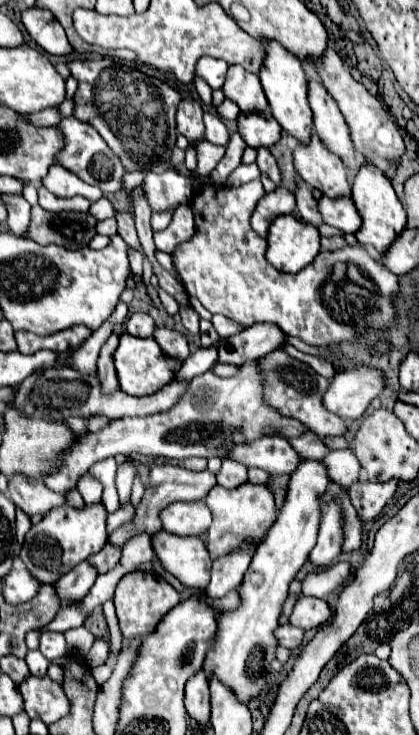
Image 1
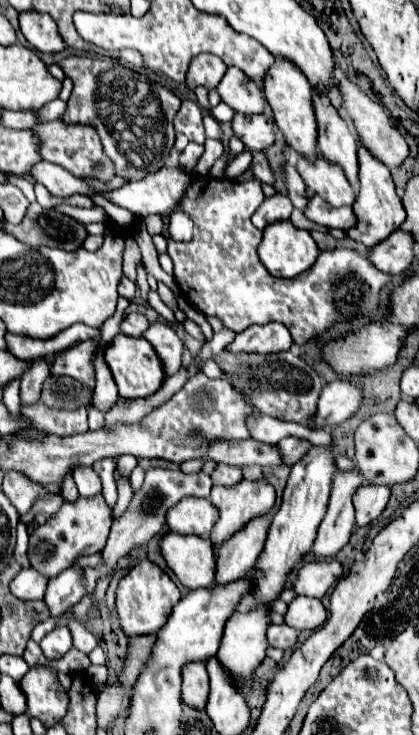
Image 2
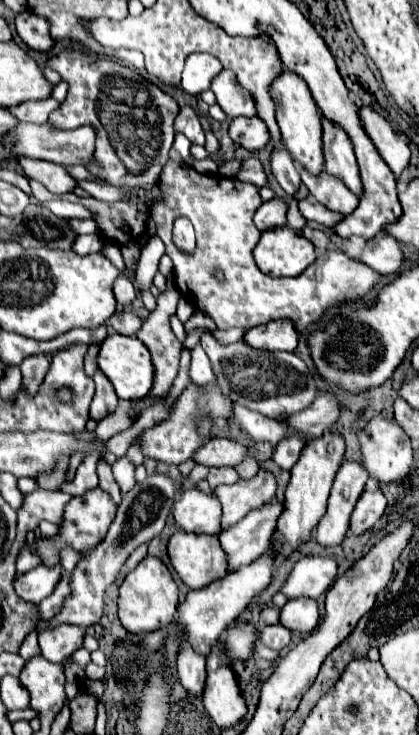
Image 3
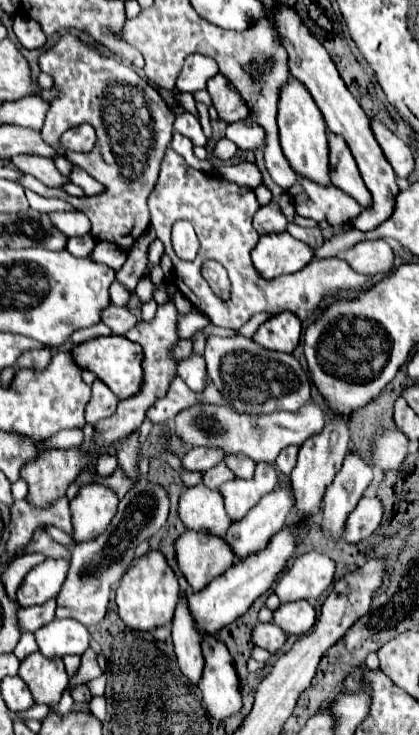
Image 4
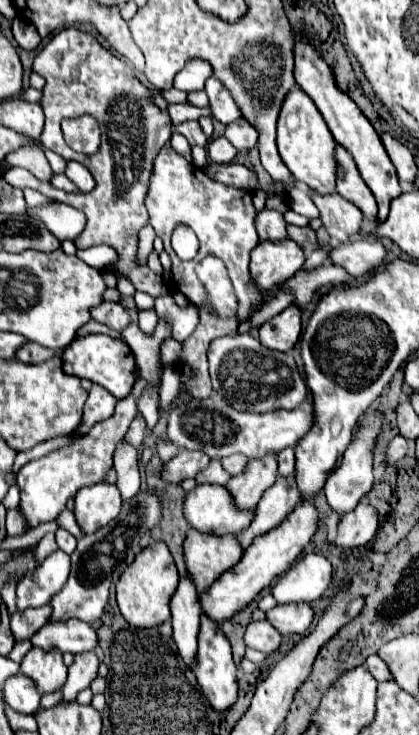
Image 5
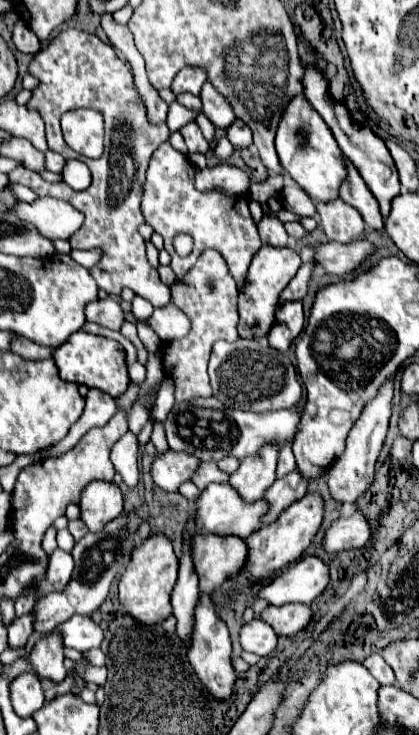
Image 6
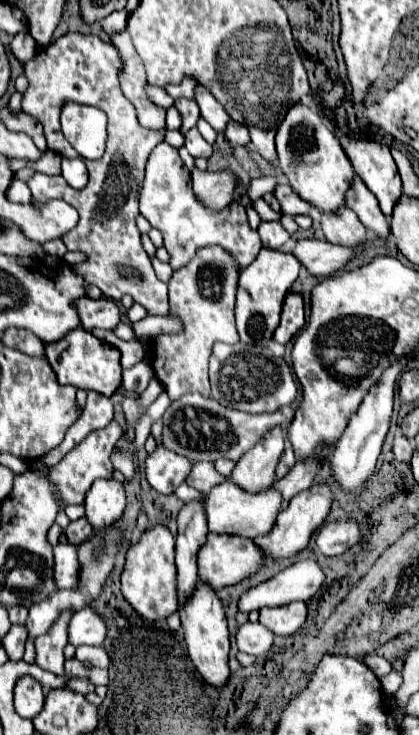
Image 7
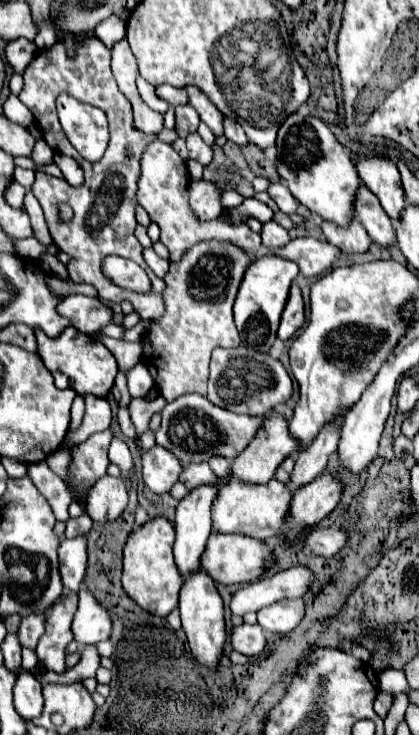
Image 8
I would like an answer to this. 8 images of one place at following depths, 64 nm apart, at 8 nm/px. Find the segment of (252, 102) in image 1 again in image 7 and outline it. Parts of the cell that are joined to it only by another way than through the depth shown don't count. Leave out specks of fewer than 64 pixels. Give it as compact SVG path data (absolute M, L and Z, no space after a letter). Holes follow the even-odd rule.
M198 86L198 88L196 88L194 100L196 100L198 106L200 106L202 118L204 118L216 132L224 132L224 128L226 128L228 122L230 122L230 116L228 116L228 112L224 110L224 106L222 106L204 86Z

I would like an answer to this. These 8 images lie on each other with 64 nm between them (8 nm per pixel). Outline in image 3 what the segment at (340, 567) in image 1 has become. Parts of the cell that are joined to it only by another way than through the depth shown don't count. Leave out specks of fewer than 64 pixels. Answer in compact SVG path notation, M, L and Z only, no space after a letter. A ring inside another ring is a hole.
M306 556L300 558L288 576L282 592L288 598L308 596L308 598L320 598L330 584L336 580L338 566L332 558L320 558L320 556Z

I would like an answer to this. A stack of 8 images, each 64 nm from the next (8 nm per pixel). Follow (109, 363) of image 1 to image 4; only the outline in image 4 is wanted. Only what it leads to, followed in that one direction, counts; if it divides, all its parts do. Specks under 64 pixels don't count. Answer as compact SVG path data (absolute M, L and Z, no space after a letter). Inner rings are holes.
M94 380L92 384L92 398L86 406L86 422L90 424L96 424L108 416L112 416L112 412L116 412L116 396L112 396L112 390L100 382L100 380Z

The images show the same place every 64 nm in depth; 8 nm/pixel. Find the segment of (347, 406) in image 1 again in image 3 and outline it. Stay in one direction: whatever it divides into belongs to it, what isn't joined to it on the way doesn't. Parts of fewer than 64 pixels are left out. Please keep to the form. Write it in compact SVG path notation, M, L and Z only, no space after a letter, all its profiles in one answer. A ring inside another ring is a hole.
M320 392L312 404L312 408L292 416L292 420L284 420L294 426L298 432L322 436L328 432L342 414L342 404L334 392Z

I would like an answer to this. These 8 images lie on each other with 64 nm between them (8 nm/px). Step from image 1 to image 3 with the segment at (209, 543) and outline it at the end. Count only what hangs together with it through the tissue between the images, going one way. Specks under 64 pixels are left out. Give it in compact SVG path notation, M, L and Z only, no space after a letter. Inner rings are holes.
M260 470L252 480L238 480L230 486L218 486L212 490L212 494L222 504L220 532L224 532L226 528L240 522L250 510L272 502L276 494L276 480L270 472Z

